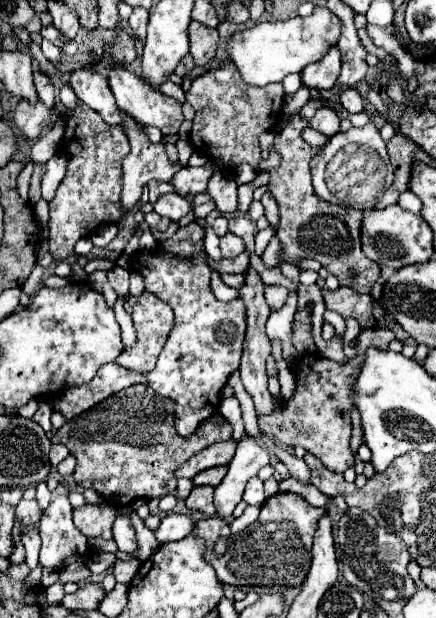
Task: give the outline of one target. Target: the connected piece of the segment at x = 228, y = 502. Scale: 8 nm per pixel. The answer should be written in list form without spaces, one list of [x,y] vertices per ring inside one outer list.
[[[244,434],[244,440],[240,440],[234,458],[228,464],[228,474],[214,492],[214,506],[222,518],[232,516],[236,504],[242,500],[246,482],[256,476],[258,470],[268,462],[268,450],[264,450],[254,438]]]

